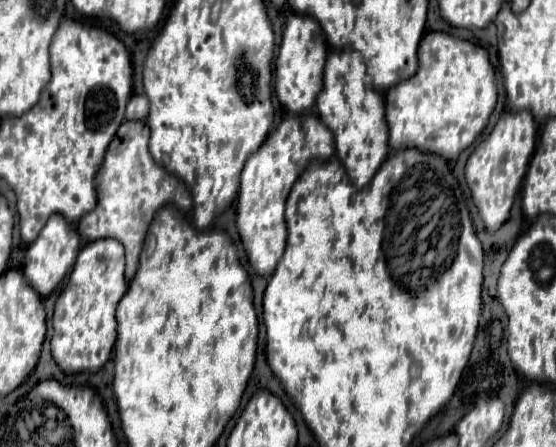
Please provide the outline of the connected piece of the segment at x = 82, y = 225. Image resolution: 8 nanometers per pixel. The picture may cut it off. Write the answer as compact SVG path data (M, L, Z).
M123 121L115 139L111 141L105 161L97 173L97 191L99 191L99 203L97 209L91 213L85 213L79 221L79 233L87 241L95 239L117 239L125 247L125 259L127 269L125 277L127 281L133 279L137 267L139 267L139 255L143 249L143 241L147 235L147 229L157 215L157 211L165 205L175 205L183 211L183 215L191 209L191 193L181 185L181 181L173 175L169 175L165 169L161 169L151 153L149 153L149 123L147 121Z

